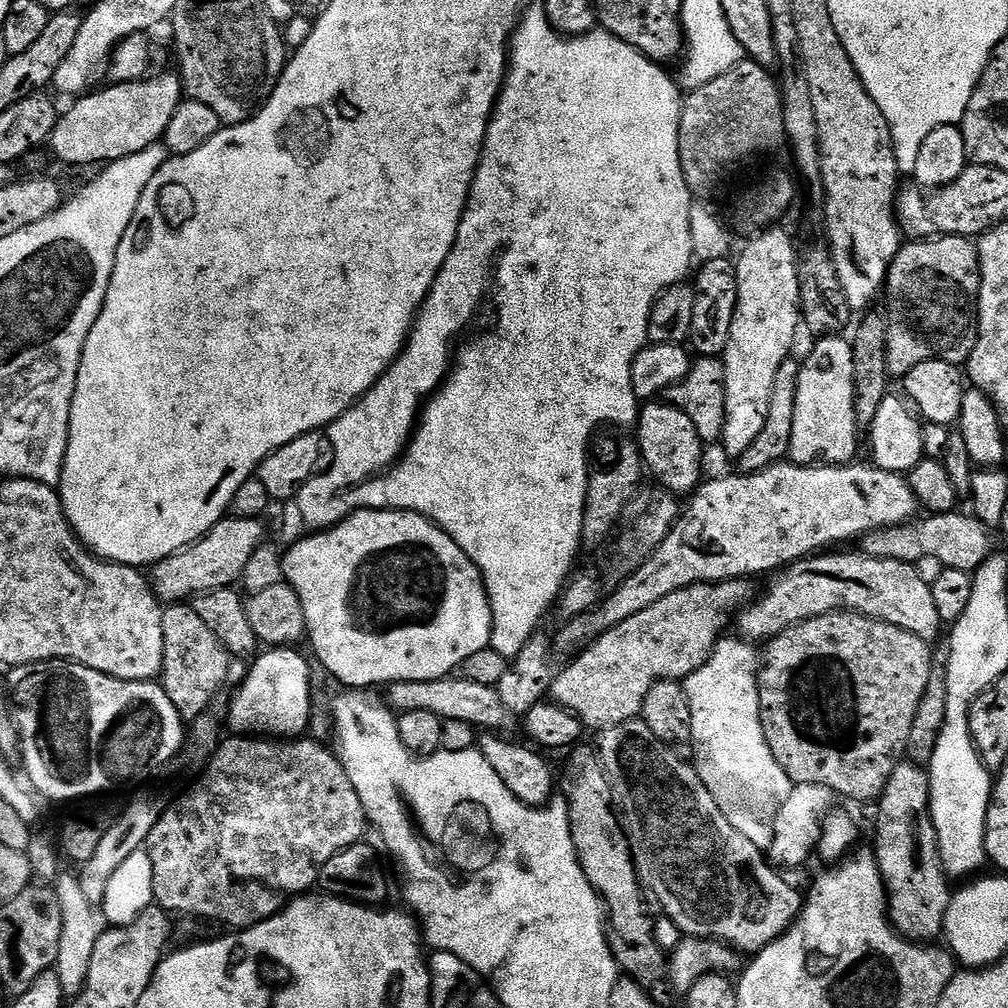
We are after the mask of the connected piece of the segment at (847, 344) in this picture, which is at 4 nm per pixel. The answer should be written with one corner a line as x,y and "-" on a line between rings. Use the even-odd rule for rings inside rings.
828,334
800,364
796,379
794,430
788,456
797,464
817,463
816,456
825,456
832,466
853,463
857,459
861,425
856,414
856,349
851,339

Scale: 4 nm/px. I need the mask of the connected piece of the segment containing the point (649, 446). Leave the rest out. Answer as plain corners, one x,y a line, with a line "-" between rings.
648,402
640,409
638,417
638,443
642,451
647,467
665,484
667,491
672,494
681,494
680,492
695,493
696,489
702,483
700,475
704,472
704,448
706,441
701,438
700,431
696,429
696,423
692,420
692,415
687,412
679,403
676,404
656,404
660,402

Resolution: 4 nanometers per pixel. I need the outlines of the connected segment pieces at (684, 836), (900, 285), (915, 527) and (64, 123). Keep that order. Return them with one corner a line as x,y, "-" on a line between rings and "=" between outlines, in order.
643,718
627,720
621,724
605,728
599,733
599,736
600,752
598,751
598,754
605,769
614,781
615,787
618,789
618,804
622,809
622,819
632,841
632,856
636,859
636,870
640,874
643,887
651,895
653,892
660,899
660,904
664,907
662,909
663,915
672,919
680,927
685,937
723,940
726,944
735,946
737,949
743,950
745,948
749,954
761,952
770,942
777,940
800,915
802,911
802,892
800,896
799,890
794,885
787,884
775,872
777,869
770,863
765,849
758,847
754,842
750,842
750,838
746,838
746,834
742,834
742,830
738,830
738,826
734,826
734,822
730,822
730,818
724,813
722,806
718,806
714,794
710,794
710,790
706,786
706,782
700,777
700,772
696,769
695,763
691,759
683,760
676,753
679,751
662,738
658,738
=
933,236
931,238
916,238
905,243
900,253
894,258
894,262
888,271
888,283
886,285
886,297
888,296
888,316
886,315
886,327
888,329
888,370
893,377
903,378
908,371
918,362
926,362
943,358
953,362
967,361
970,353
976,349
976,343
980,337
980,249
975,239
966,236
=
953,510
937,512
913,518
905,524
896,524
893,528
880,528
863,537
862,548
867,555
886,558
887,560
905,560
907,564
916,564
925,557
937,557
945,568
966,570
974,573
988,556
997,551
993,529
988,528
975,514
=
152,74
142,80
132,80
129,84
112,84
81,95
73,103
77,104
69,112
65,111
56,123
50,148
70,164
103,165
161,143
166,126
170,126
170,118
174,118
174,110
178,110
186,92
181,77
176,76

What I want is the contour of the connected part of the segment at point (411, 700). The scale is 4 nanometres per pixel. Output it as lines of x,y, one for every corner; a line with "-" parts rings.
449,674
442,677
441,680
389,684
386,692
388,692
388,696
386,695
387,703
397,713
409,712
410,710
430,710
432,714
441,716
445,722
449,720
470,722
480,730
496,730
492,728
502,727
507,722
508,716
510,717
504,699
500,697
493,685
470,682
459,674

